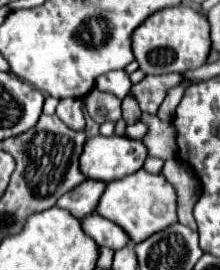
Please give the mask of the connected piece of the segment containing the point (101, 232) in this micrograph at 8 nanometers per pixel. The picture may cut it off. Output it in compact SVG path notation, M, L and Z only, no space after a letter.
M90 214L90 216L82 218L82 226L96 240L98 246L108 246L112 250L120 250L126 244L130 244L130 236L120 226L116 226L114 222L110 222L108 218L104 218L100 214Z

